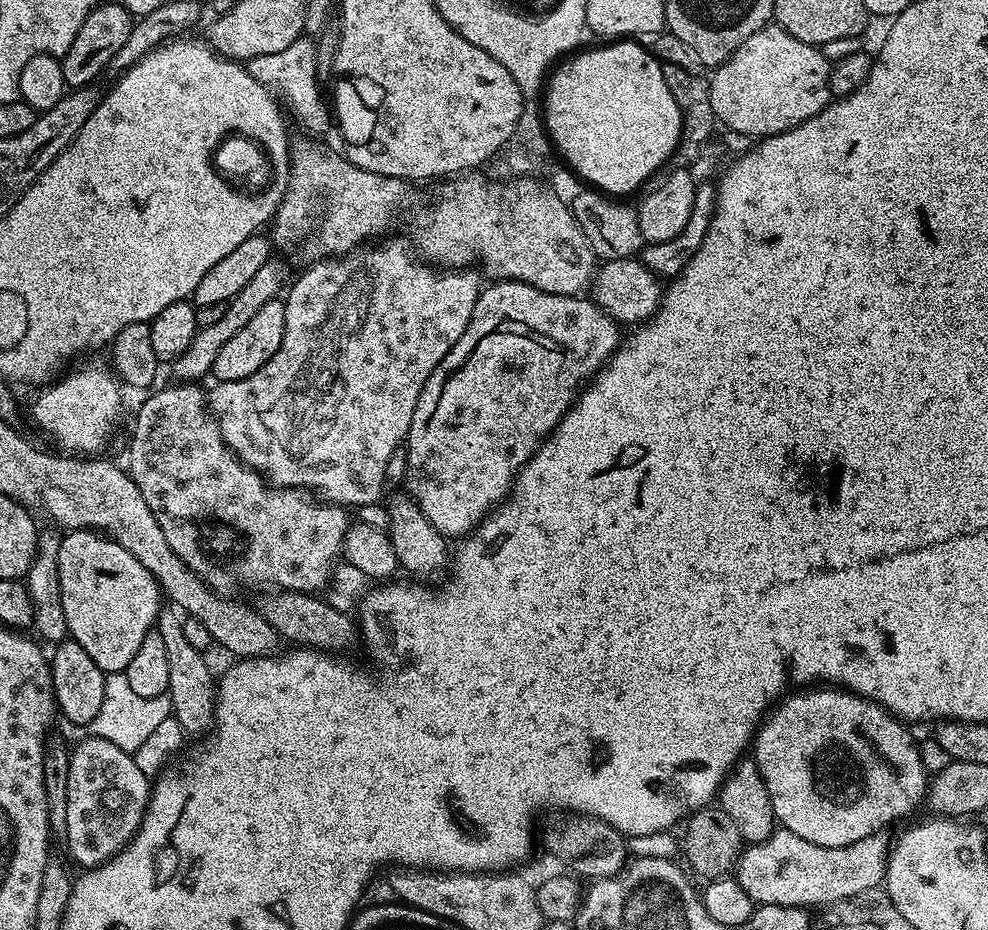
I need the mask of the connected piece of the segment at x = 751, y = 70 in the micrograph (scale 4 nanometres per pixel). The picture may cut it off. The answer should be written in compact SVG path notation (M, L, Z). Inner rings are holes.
M769 26L750 34L729 60L715 65L713 76L708 80L710 106L714 106L717 121L724 128L738 130L753 138L782 136L786 130L799 128L802 122L814 120L818 113L833 99L832 87L828 85L830 60L823 56L814 44L804 44L784 28Z

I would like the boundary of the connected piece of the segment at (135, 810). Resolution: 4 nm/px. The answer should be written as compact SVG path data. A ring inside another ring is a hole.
M89 735L69 755L66 848L81 869L96 868L132 841L148 809L150 777L135 765L133 753Z

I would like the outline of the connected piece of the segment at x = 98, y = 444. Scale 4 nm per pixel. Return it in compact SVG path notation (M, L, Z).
M107 367L104 368L69 371L37 391L40 393L32 400L32 416L56 439L60 447L57 449L68 454L100 454L115 434L120 424L122 385Z

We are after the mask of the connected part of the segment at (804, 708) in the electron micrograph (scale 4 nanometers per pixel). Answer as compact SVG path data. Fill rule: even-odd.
M812 686L809 688L812 688L809 692L793 691L791 694L785 695L765 715L754 736L754 749L756 748L754 759L762 774L762 782L766 782L766 794L770 794L770 802L779 827L790 830L794 834L798 834L798 838L806 838L806 842L814 842L818 846L846 846L867 836L877 835L884 830L887 824L902 819L904 812L911 810L912 800L923 801L930 783L930 773L923 766L918 740L908 733L909 725L905 721L898 719L895 714L888 712L880 704L875 704L873 700L857 696L855 691L845 690L839 686Z

